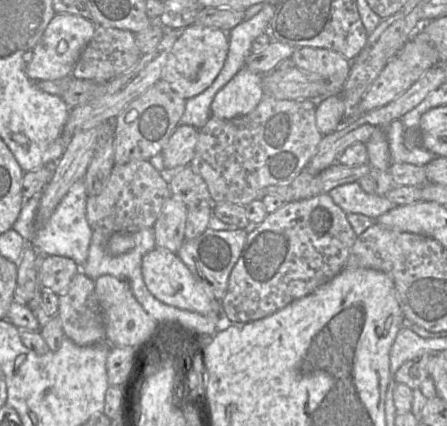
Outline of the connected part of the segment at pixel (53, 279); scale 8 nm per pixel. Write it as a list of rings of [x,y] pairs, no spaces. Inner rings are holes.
[[[45,256],[38,271],[38,283],[45,289],[60,295],[70,286],[81,268],[70,258]]]

